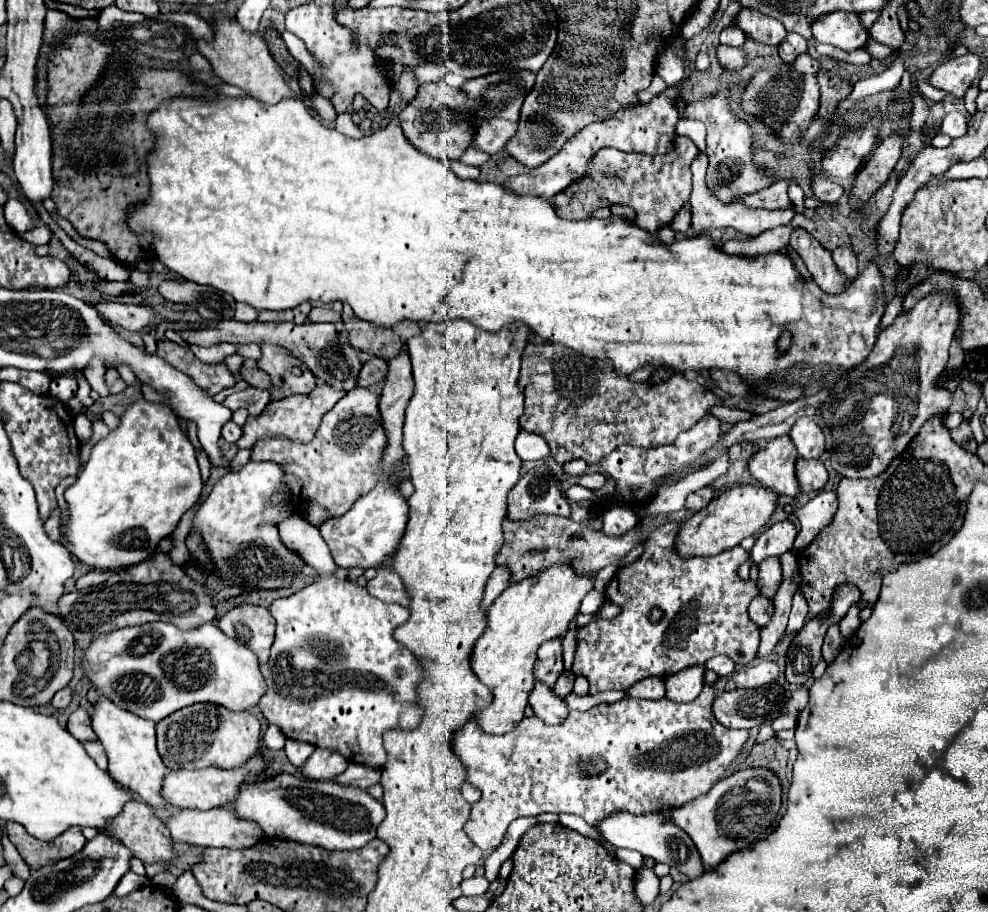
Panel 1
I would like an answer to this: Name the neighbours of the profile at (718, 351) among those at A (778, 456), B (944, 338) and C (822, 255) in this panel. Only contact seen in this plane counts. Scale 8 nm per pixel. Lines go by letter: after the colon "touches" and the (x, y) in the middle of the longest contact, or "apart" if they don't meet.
A: apart
B: touches (841, 377)
C: touches (825, 291)

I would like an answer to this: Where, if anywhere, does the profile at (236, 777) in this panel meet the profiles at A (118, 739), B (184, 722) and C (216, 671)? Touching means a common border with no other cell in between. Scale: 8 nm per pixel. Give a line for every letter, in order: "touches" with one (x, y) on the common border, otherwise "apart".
A: touches (161, 791)
B: touches (215, 766)
C: apart

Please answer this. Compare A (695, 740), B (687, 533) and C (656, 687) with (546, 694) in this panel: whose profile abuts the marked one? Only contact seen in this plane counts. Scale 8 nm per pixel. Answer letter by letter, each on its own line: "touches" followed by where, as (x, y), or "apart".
A: touches (550, 724)
B: apart
C: apart

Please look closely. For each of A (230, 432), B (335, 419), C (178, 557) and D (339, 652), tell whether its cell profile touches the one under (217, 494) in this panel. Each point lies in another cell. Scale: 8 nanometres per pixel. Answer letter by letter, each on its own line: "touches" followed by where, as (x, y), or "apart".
A: apart
B: touches (283, 478)
C: touches (193, 517)
D: touches (285, 543)

